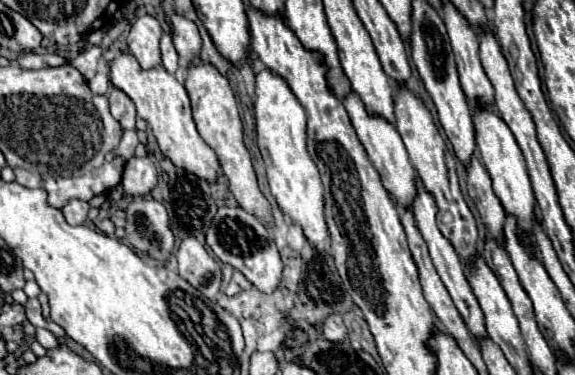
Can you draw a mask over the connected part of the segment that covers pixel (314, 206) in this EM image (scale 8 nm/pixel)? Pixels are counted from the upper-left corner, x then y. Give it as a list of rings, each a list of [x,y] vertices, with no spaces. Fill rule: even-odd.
[[[270,69],[256,73],[254,89],[254,117],[258,131],[258,147],[266,163],[268,183],[280,209],[304,229],[310,243],[322,251],[328,241],[328,229],[324,221],[324,201],[322,201],[322,181],[316,163],[306,151],[306,113],[298,103],[296,95],[290,91],[284,77]]]

